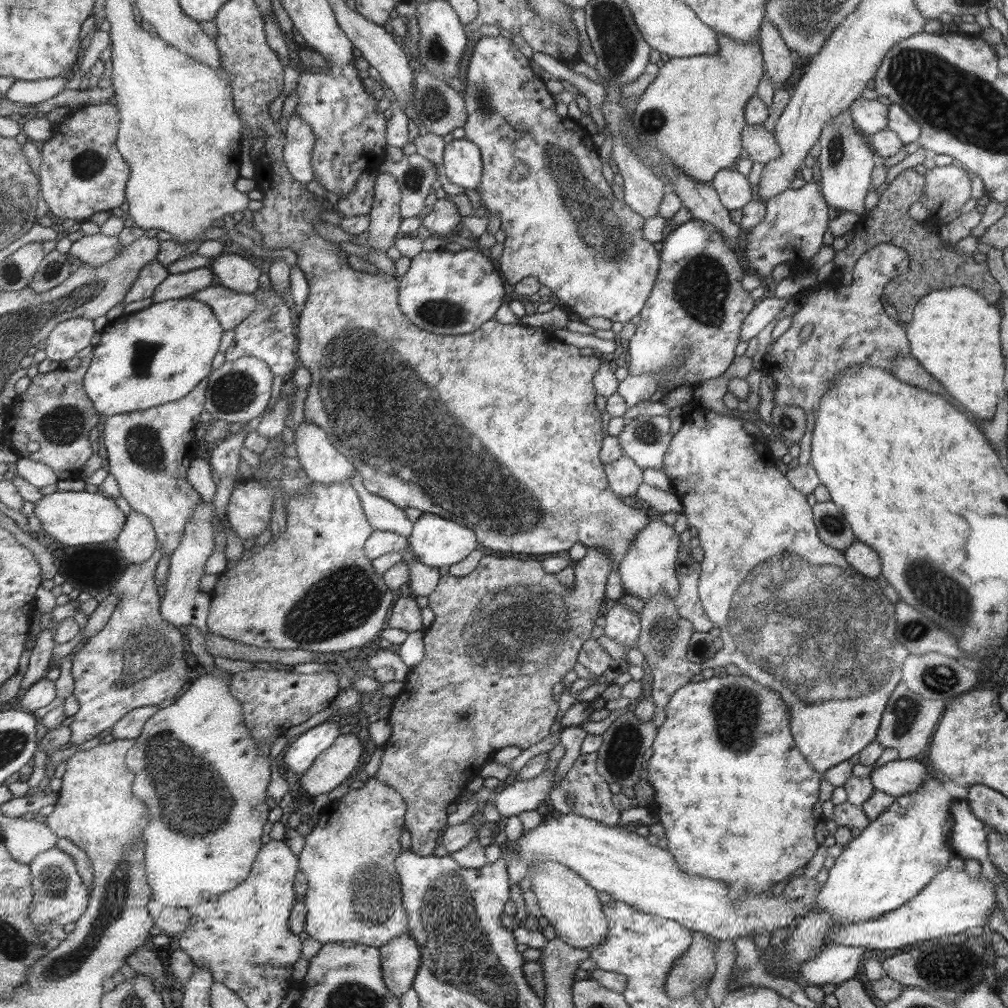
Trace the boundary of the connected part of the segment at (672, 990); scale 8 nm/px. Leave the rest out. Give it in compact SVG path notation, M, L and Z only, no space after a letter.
M692 932L691 943L686 952L676 960L673 969L666 978L666 992L671 998L682 999L700 989L706 981L710 981L716 972L714 952L707 935Z

